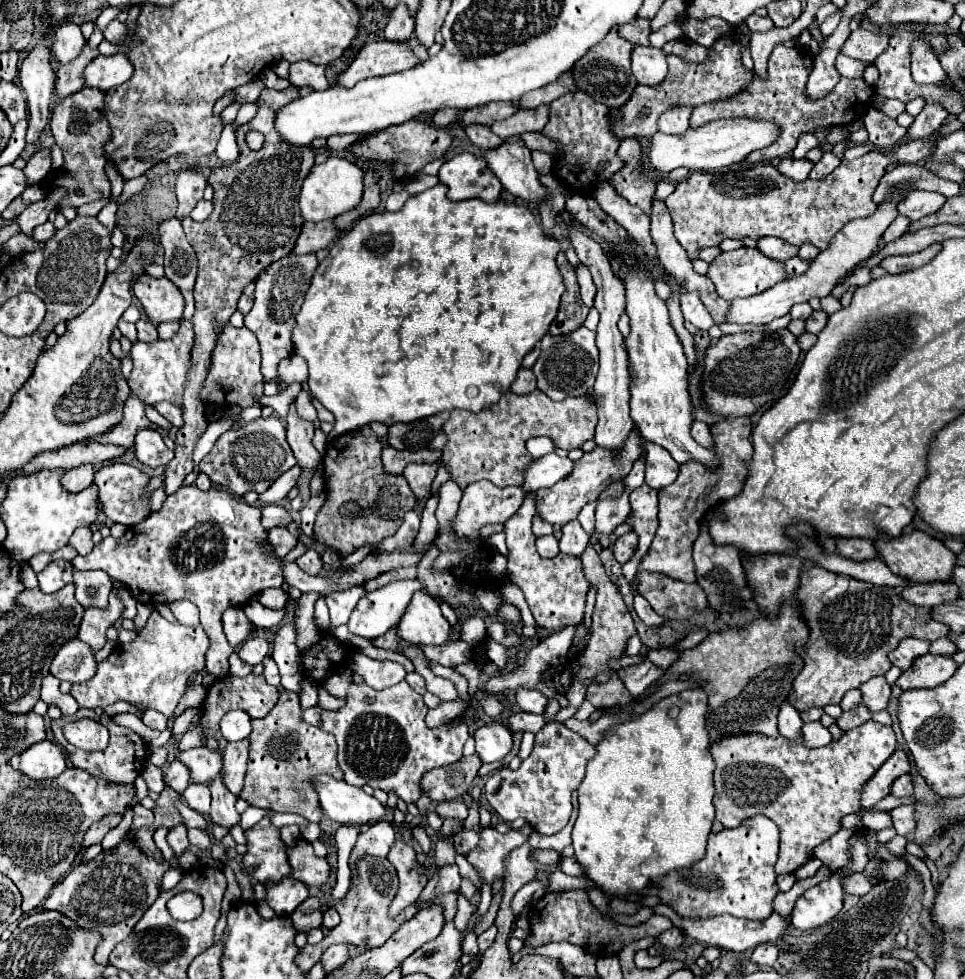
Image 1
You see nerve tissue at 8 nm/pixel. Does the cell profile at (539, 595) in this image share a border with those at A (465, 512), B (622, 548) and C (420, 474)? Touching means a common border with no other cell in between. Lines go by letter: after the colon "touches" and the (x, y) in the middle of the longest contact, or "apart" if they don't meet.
A: touches (517, 508)
B: apart
C: apart

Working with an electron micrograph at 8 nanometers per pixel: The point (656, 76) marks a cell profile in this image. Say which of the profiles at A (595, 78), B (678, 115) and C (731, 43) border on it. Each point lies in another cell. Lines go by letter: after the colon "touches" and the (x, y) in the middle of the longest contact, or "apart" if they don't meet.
A: touches (630, 66)
B: apart
C: touches (663, 78)

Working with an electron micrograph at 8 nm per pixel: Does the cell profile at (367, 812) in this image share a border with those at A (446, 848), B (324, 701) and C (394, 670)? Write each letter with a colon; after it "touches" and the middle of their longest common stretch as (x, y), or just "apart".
A: apart
B: apart
C: apart

